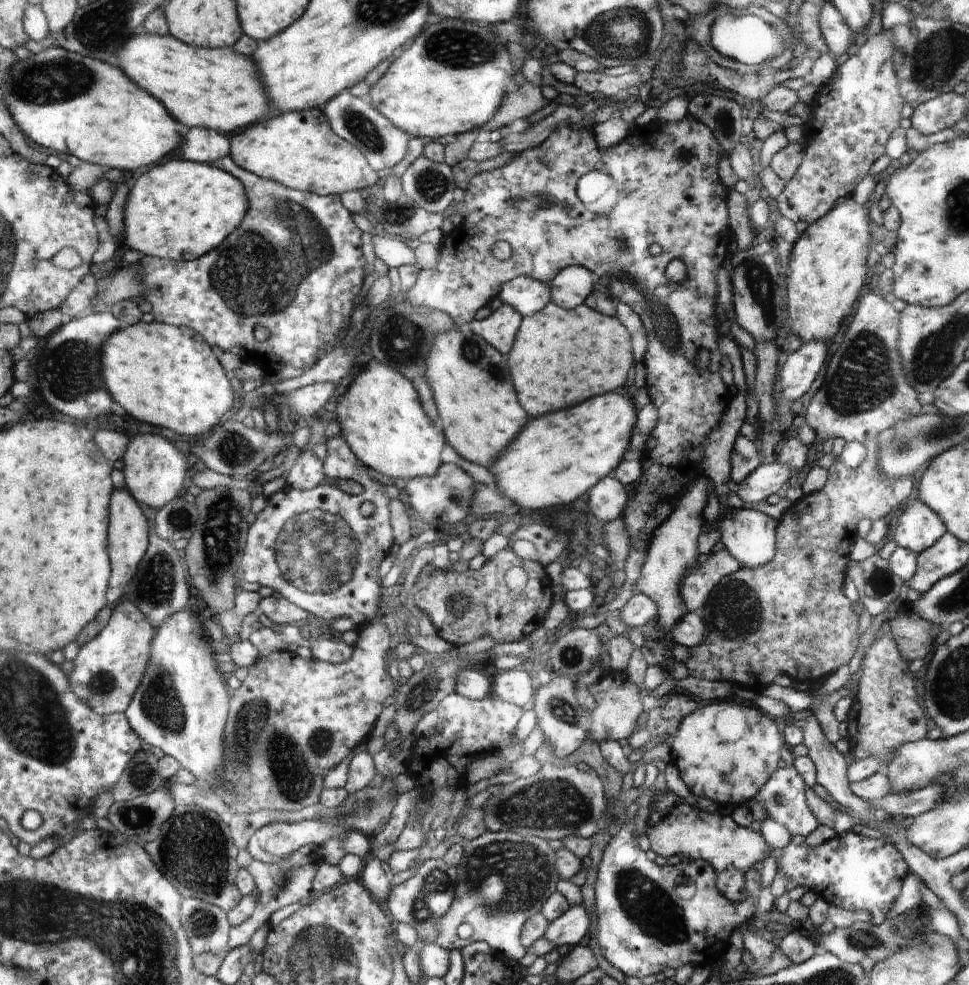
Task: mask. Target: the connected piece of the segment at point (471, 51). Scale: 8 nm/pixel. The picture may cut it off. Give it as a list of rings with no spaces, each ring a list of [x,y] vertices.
[[[441,20],[430,24],[418,34],[418,38],[414,38],[412,46],[406,44],[397,52],[385,77],[371,86],[367,101],[410,137],[436,140],[470,132],[486,124],[505,101],[506,82],[514,68],[504,42],[508,43],[498,35],[494,25],[487,23],[458,24],[458,20]]]

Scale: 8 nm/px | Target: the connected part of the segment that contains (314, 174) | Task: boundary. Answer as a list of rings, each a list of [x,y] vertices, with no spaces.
[[[322,106],[292,111],[288,116],[271,115],[242,130],[242,134],[236,134],[229,142],[229,156],[238,167],[292,189],[338,197],[350,191],[360,192],[364,186],[372,188],[376,182],[376,172],[365,155],[337,135]]]

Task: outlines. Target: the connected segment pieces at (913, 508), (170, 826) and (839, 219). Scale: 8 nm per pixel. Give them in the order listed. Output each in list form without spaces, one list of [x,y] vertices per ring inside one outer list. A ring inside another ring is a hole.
[[[916,499],[915,501],[909,501],[908,508],[902,512],[898,525],[891,534],[891,540],[895,541],[898,547],[906,548],[918,555],[924,550],[930,549],[930,546],[936,544],[946,532],[944,522],[938,517],[938,514],[927,508],[924,502]]]
[[[196,804],[177,805],[164,824],[156,840],[145,843],[145,850],[156,864],[158,871],[168,879],[181,897],[198,898],[228,912],[240,902],[243,893],[236,887],[237,853],[233,844],[227,818],[218,817],[213,811]]]
[[[853,196],[845,199],[844,202],[824,214],[817,222],[808,225],[806,231],[800,234],[792,248],[788,267],[783,271],[790,336],[800,338],[802,342],[810,342],[810,340],[828,342],[828,340],[832,340],[844,320],[855,309],[858,294],[865,284],[867,257],[872,245],[869,205],[858,204]]]

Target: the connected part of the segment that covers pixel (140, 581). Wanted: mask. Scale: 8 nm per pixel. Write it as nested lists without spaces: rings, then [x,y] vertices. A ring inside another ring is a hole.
[[[147,507],[143,509],[146,510],[146,518],[150,518],[150,546],[138,566],[138,572],[134,574],[134,578],[128,584],[126,598],[130,602],[136,603],[149,622],[160,629],[172,620],[172,615],[178,614],[187,603],[190,603],[188,602],[188,584],[186,584],[189,582],[187,565],[182,559],[181,551],[175,548],[174,543],[158,536],[158,532],[154,528],[154,517],[158,510]]]

